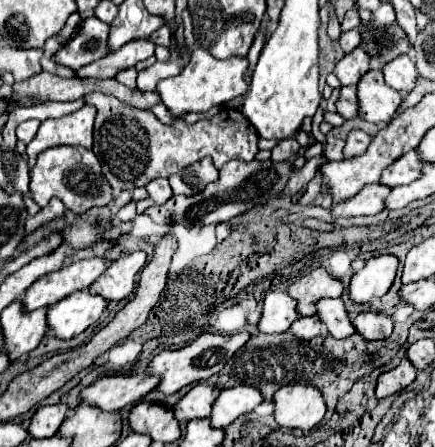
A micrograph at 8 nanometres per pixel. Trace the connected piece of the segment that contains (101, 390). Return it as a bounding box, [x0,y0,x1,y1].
[82,373,160,411]

